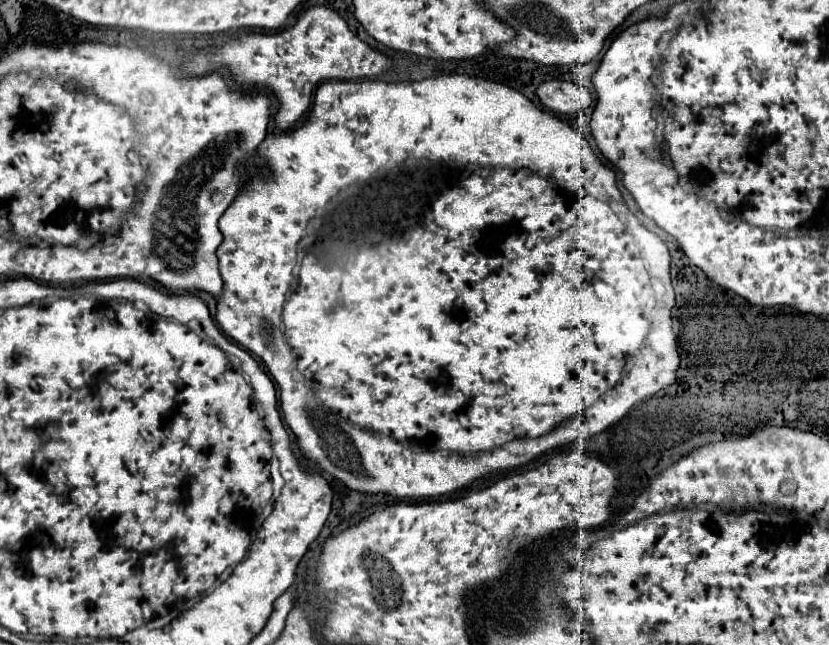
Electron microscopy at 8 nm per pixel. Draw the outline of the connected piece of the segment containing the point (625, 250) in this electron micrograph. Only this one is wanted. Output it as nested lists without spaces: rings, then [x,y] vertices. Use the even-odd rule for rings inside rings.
[[[462,74],[425,78],[419,82],[393,82],[393,84],[381,82],[381,80],[323,82],[317,88],[317,94],[313,100],[313,112],[309,120],[303,124],[303,128],[295,128],[285,134],[267,136],[263,144],[259,146],[259,156],[265,160],[265,170],[269,172],[259,172],[219,220],[223,242],[217,248],[217,258],[219,258],[221,278],[223,278],[223,290],[217,300],[219,306],[217,306],[215,320],[221,326],[221,330],[227,336],[231,336],[241,348],[249,350],[251,354],[255,354],[257,358],[265,362],[267,372],[279,386],[283,418],[293,430],[293,434],[297,436],[297,444],[303,456],[309,460],[309,464],[313,464],[321,472],[323,470],[329,472],[331,476],[341,480],[349,490],[359,490],[367,494],[383,492],[383,494],[393,494],[395,498],[443,496],[447,492],[455,492],[467,486],[469,482],[485,476],[487,472],[517,468],[517,466],[527,464],[541,452],[547,452],[563,444],[571,444],[577,438],[595,436],[603,432],[607,426],[611,426],[613,422],[621,420],[635,402],[675,382],[677,378],[675,372],[679,368],[679,350],[677,350],[675,334],[671,330],[669,316],[669,311],[675,306],[675,294],[669,282],[669,250],[667,250],[665,240],[661,238],[661,232],[665,230],[659,228],[655,220],[645,216],[637,202],[635,202],[636,210],[634,206],[629,208],[625,205],[623,196],[615,184],[615,172],[593,154],[593,150],[581,138],[579,132],[575,132],[569,124],[565,124],[557,116],[547,114],[539,110],[537,106],[533,106],[533,102],[525,98],[521,92],[505,84],[497,84],[483,78],[471,78]],[[308,225],[309,232],[321,232],[319,238],[311,244],[311,248],[331,248],[335,252],[307,252],[301,260],[297,288],[295,292],[291,292],[291,296],[285,302],[285,294],[289,292],[291,282],[293,282],[293,268],[297,264],[297,246],[299,246],[299,240],[307,236]],[[347,246],[357,246],[357,252],[349,254]],[[293,352],[299,358],[299,366],[297,366],[299,372],[307,376],[309,382],[313,382],[315,390],[307,386],[305,380],[297,380],[293,376],[297,363],[297,360],[293,358]]]

